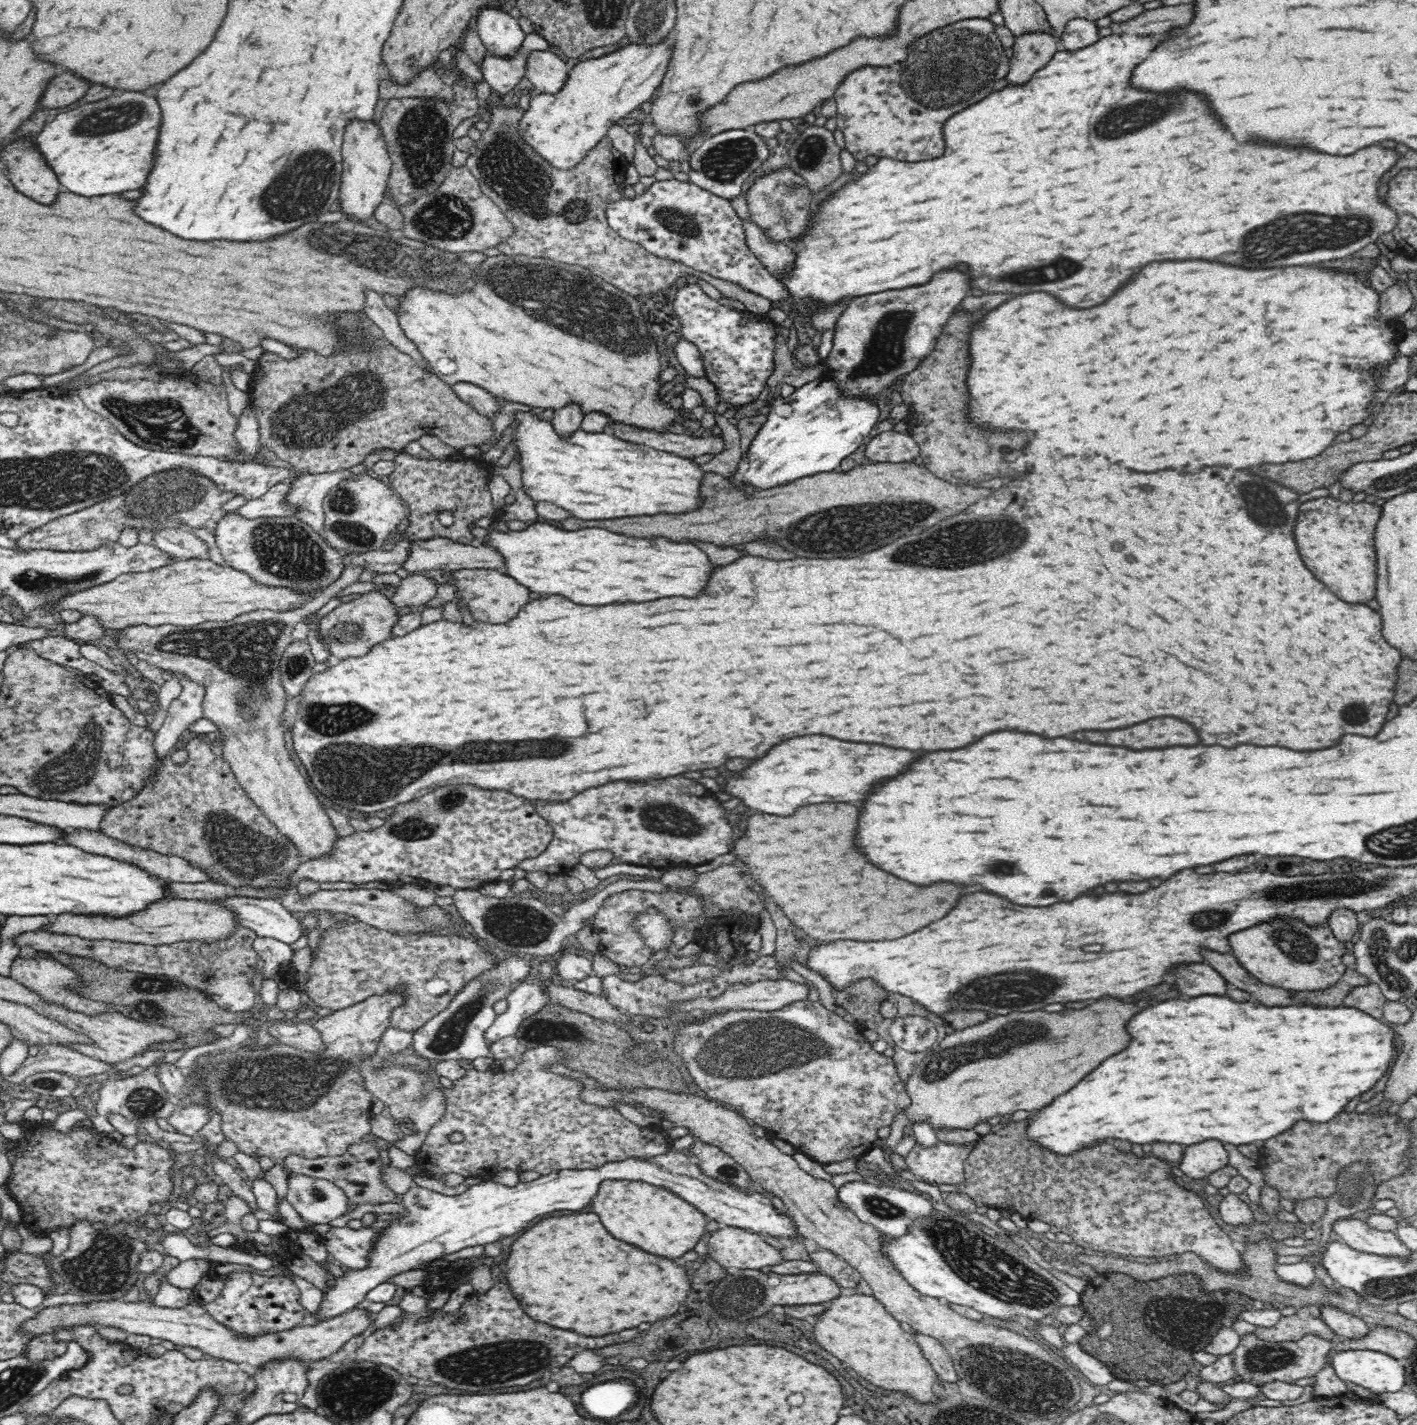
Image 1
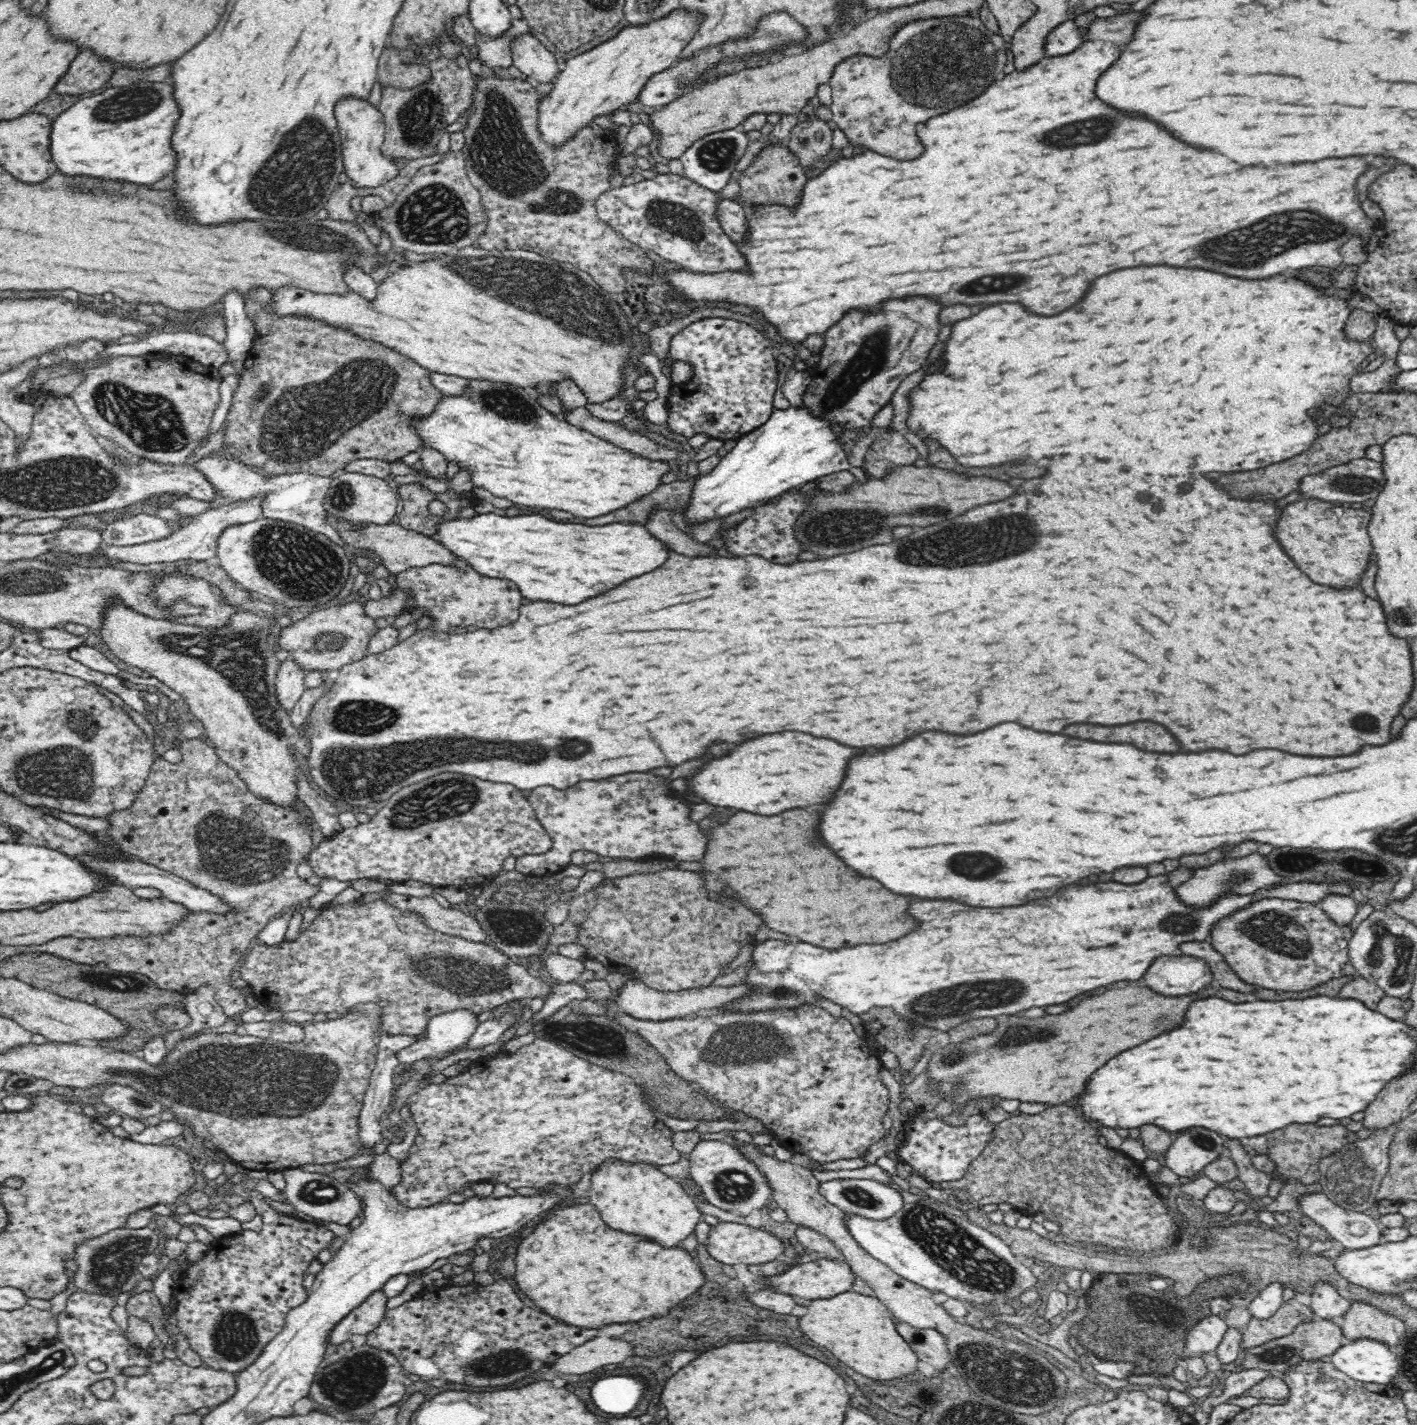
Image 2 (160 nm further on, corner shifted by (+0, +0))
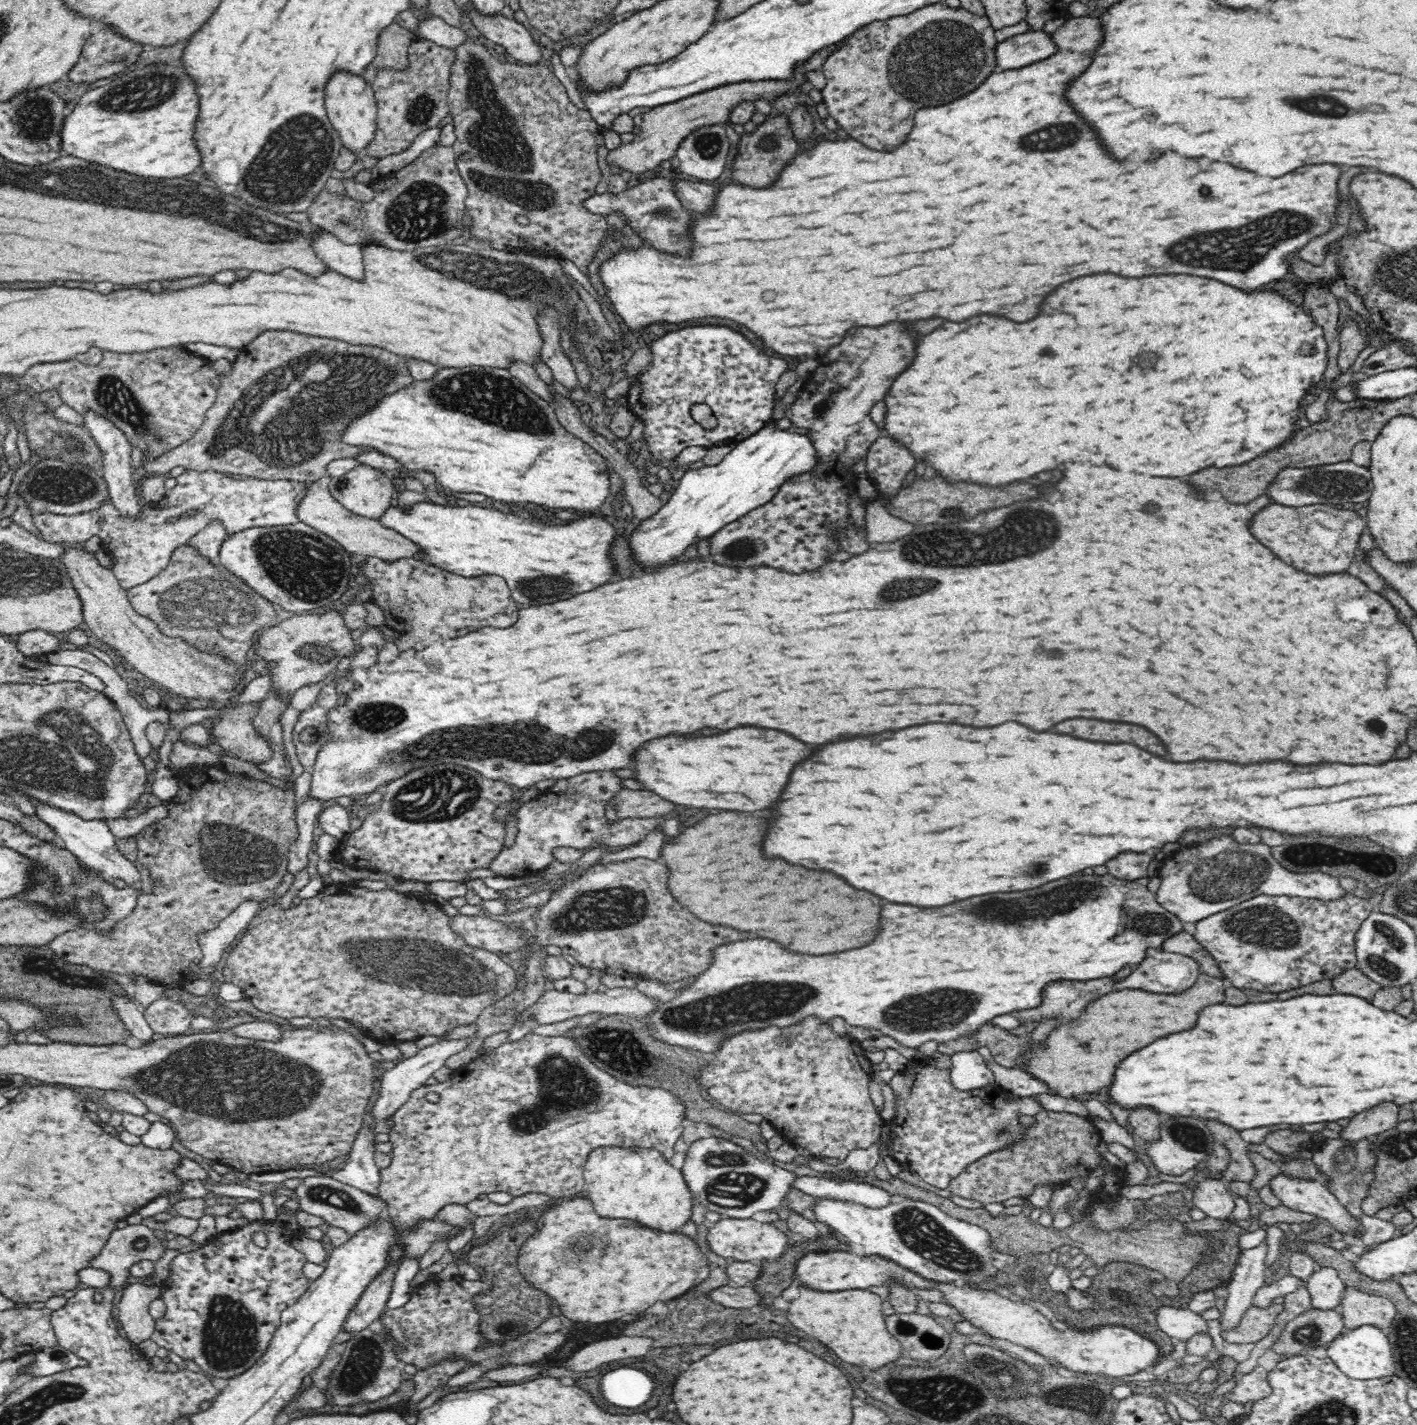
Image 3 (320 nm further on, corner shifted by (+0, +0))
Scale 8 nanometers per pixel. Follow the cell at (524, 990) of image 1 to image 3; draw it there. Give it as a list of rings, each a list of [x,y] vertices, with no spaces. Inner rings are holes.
[[[471,1038],[438,1041],[430,1046],[422,1047],[416,1055],[395,1064],[391,1069],[380,1072],[378,1074],[380,1077],[380,1091],[374,1097],[374,1102],[371,1104],[369,1112],[374,1122],[383,1122],[392,1118],[393,1114],[410,1098],[413,1090],[424,1085],[424,1082],[432,1076],[433,1072],[442,1068],[447,1058],[450,1058],[452,1054],[456,1054],[456,1052],[462,1052],[470,1042],[472,1042]]]

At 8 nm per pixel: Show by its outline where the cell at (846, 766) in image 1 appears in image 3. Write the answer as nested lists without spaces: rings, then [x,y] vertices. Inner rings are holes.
[[[734,728],[712,738],[666,736],[638,748],[632,772],[642,789],[674,804],[754,812],[778,802],[794,764],[806,760],[814,750],[816,746],[804,744],[786,732],[766,728]]]

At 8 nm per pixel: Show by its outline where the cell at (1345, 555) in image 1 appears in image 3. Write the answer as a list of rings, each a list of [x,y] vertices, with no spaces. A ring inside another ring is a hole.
[[[1273,502],[1256,512],[1250,522],[1250,530],[1262,544],[1266,544],[1266,548],[1286,564],[1308,574],[1346,572],[1356,556],[1358,538],[1366,528],[1366,520],[1360,518],[1356,511],[1318,503],[1289,507]]]

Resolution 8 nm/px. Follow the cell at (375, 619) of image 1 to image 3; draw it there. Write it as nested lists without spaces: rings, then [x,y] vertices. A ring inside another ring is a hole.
[[[329,610],[327,613],[294,615],[282,622],[258,633],[254,643],[255,655],[263,660],[270,675],[270,691],[280,699],[290,699],[302,686],[321,684],[332,674],[341,658],[355,655],[358,650],[350,629],[344,625],[340,611]]]

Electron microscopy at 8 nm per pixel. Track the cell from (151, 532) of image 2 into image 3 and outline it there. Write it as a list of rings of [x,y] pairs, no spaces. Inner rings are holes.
[[[85,411],[82,413],[83,424],[90,431],[90,434],[94,437],[100,451],[102,451],[103,458],[103,470],[102,475],[106,479],[109,498],[117,508],[120,510],[122,517],[136,517],[141,514],[140,506],[136,501],[136,491],[134,484],[132,483],[132,461],[130,453],[132,452],[132,446],[127,436],[117,426],[114,426],[113,422],[98,415],[94,411]]]

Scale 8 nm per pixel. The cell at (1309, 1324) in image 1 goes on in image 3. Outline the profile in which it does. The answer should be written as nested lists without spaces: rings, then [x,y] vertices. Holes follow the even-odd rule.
[[[1252,1302],[1250,1308],[1242,1312],[1238,1326],[1230,1330],[1224,1328],[1220,1332],[1220,1337],[1230,1344],[1256,1343],[1274,1326],[1274,1320],[1282,1312],[1282,1308],[1281,1304],[1261,1306]]]

